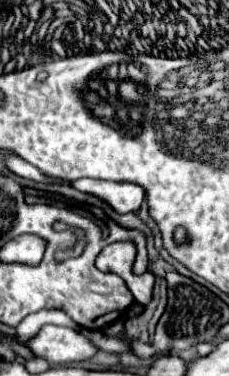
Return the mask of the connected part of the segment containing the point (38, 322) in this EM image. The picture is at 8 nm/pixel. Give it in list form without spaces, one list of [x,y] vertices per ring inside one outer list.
[[[41,310],[35,312],[27,318],[23,318],[23,322],[17,326],[17,340],[21,344],[27,344],[27,340],[31,340],[31,336],[35,336],[35,332],[39,332],[39,328],[47,326],[47,324],[55,324],[55,326],[67,326],[67,328],[79,328],[67,314],[63,314],[61,310]]]

